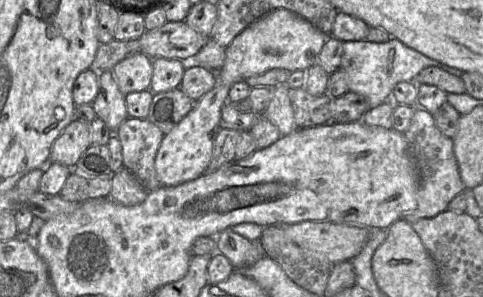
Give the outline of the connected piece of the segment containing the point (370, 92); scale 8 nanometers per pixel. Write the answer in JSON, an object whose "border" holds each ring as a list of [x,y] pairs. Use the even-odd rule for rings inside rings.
{"border":[[[392,38],[383,43],[376,43],[366,39],[360,41],[345,41],[341,68],[346,72],[348,85],[351,92],[362,95],[368,102],[369,108],[373,109],[382,103],[391,100],[394,87],[399,82],[414,81],[418,74],[425,68],[435,66],[442,70],[462,77],[464,71],[447,66],[437,60],[406,46],[400,40]]]}

